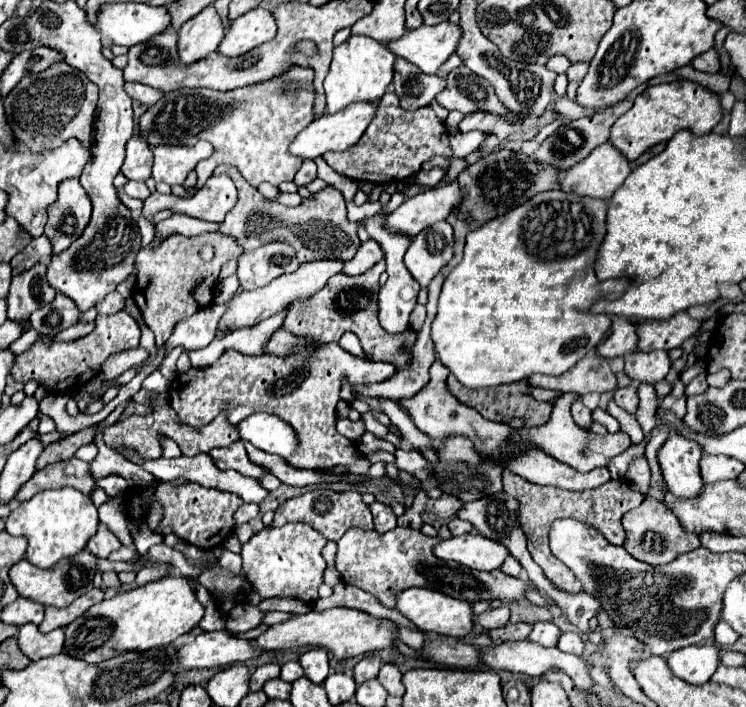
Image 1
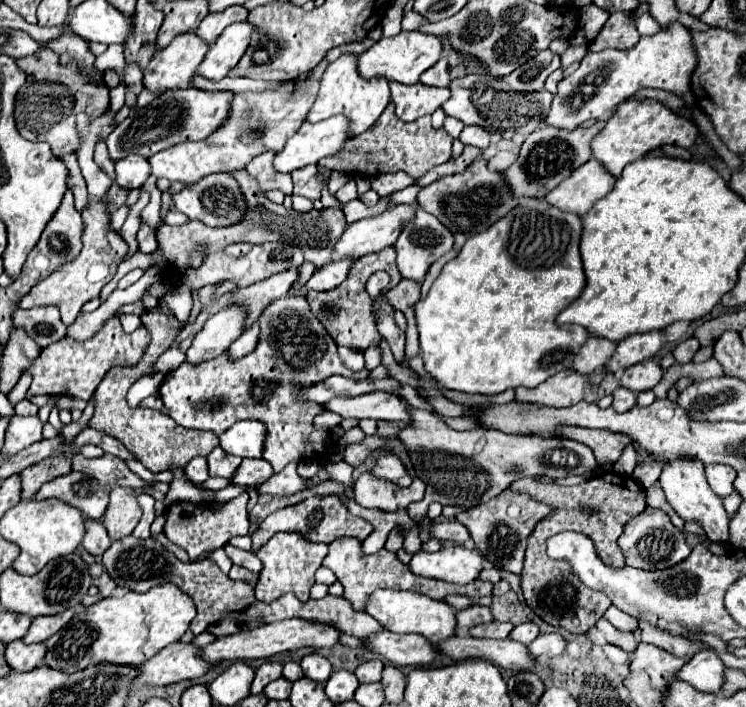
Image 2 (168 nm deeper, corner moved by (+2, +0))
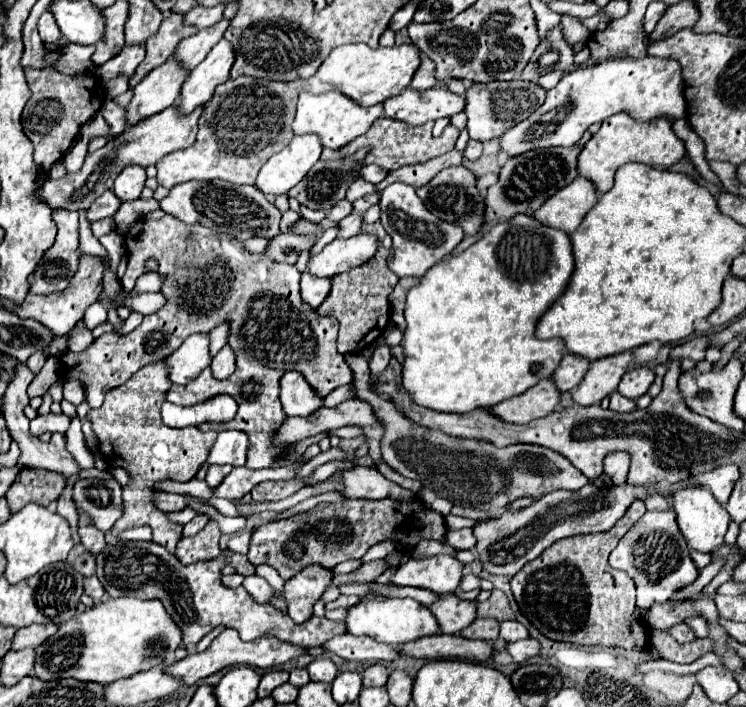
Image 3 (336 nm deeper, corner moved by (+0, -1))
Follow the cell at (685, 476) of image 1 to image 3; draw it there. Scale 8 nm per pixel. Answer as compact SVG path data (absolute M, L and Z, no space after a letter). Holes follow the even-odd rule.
M686 488L672 496L672 506L678 514L678 526L688 546L696 552L714 554L724 544L724 534L728 530L730 516L724 512L722 504L716 504L716 498L706 492L706 488Z

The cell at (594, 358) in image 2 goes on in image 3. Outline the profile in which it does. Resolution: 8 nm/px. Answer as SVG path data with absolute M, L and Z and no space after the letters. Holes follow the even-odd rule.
M564 354L564 358L560 360L558 368L552 374L552 382L556 384L556 388L560 392L570 392L576 384L580 384L580 380L584 378L584 372L588 370L590 362L584 358L576 358L572 354Z

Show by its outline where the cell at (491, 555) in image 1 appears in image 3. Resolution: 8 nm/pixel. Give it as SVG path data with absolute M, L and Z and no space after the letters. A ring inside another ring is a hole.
M436 554L424 560L408 560L392 574L392 586L414 586L436 592L438 596L450 594L458 588L462 578L462 562L452 556Z

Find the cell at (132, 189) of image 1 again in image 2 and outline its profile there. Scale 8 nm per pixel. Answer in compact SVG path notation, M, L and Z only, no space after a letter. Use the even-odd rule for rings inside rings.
M114 183L110 187L110 199L108 199L108 203L114 205L114 207L122 207L126 203L126 199L128 199L128 189L122 189L122 187L118 187Z

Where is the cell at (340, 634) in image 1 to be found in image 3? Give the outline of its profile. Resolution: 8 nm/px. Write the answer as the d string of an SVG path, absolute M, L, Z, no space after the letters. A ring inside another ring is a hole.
M226 628L216 640L212 640L212 644L204 652L192 652L186 658L174 662L172 666L166 666L164 672L182 680L184 686L192 686L198 680L204 680L222 668L230 668L230 666L238 666L238 664L254 666L254 668L272 668L272 666L292 660L292 658L298 658L300 654L304 654L304 648L292 648L292 644L284 644L282 640L272 640L272 636L264 636L264 640L242 642L236 630Z

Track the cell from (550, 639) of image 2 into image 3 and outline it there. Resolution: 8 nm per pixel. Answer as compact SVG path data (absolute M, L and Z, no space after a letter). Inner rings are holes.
M526 638L526 640L518 640L518 642L508 642L506 644L506 652L512 656L512 660L516 664L522 664L524 660L536 656L540 652L540 644L534 638Z

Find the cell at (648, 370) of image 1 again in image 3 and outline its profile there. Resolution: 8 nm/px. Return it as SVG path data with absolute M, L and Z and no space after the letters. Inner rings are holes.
M636 366L634 370L626 372L620 380L620 386L618 386L618 392L630 400L636 400L640 398L642 394L648 392L650 384L654 382L654 372L652 368L648 366Z

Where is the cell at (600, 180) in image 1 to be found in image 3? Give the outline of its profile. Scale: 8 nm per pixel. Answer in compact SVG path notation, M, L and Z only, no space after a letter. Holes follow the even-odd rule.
M578 176L572 184L568 184L566 188L556 192L552 198L548 198L536 210L534 216L544 226L552 226L566 234L572 234L580 226L584 214L596 204L596 200L598 200L598 194L594 184Z

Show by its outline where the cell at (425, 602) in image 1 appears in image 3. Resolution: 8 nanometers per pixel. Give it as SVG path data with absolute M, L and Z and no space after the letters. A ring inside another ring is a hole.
M384 598L384 600L362 600L360 604L352 606L346 614L346 632L354 636L370 636L384 644L406 644L408 640L418 640L420 636L428 636L438 632L436 618L426 610L426 606L420 606L412 598Z

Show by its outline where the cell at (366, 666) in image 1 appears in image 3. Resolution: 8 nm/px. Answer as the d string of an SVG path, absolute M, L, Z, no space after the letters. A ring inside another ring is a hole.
M382 664L368 666L364 670L364 686L384 686L388 676L390 676L390 672Z

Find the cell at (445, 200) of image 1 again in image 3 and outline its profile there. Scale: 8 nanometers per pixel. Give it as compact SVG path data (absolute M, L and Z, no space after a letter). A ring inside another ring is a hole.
M356 234L348 240L332 240L316 256L310 256L306 272L316 278L332 278L348 268L368 262L378 248L376 236Z

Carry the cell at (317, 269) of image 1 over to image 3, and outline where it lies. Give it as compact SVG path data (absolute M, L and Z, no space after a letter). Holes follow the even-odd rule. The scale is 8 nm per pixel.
M192 334L186 342L166 360L168 378L172 384L188 384L204 368L210 366L208 334Z

